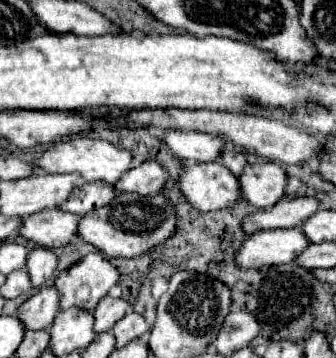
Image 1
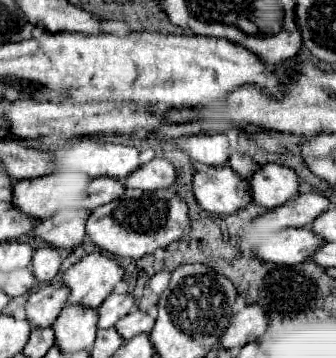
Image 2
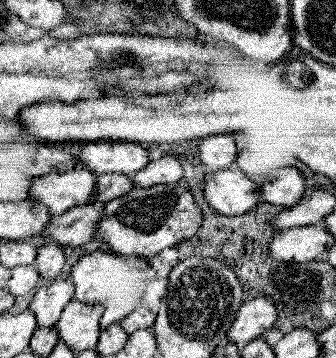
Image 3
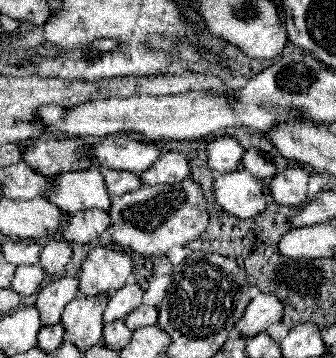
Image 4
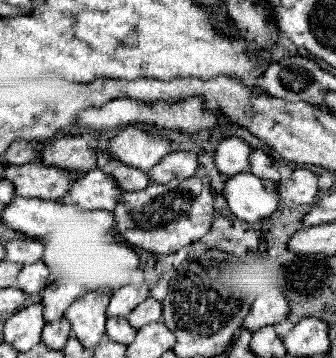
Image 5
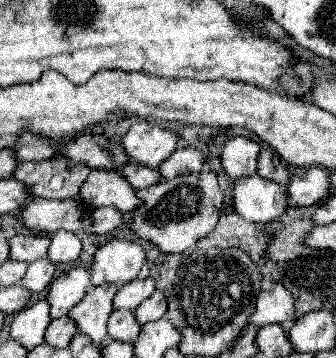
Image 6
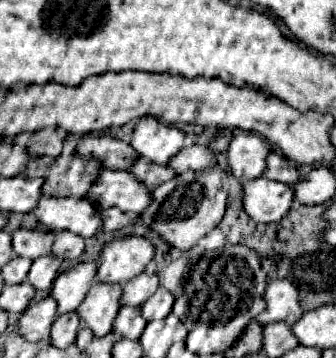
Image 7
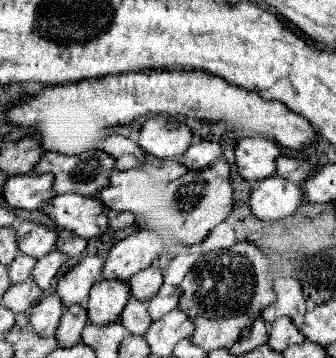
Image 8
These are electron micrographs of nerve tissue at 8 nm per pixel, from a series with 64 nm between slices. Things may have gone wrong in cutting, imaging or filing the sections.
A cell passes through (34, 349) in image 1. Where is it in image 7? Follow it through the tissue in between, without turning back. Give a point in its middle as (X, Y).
(64, 334)

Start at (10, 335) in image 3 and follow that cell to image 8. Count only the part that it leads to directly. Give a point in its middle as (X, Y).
(47, 316)

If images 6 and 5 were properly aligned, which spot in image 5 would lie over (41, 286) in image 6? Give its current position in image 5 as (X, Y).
(41, 286)

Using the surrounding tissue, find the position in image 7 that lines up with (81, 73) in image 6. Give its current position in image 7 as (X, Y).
(81, 73)

